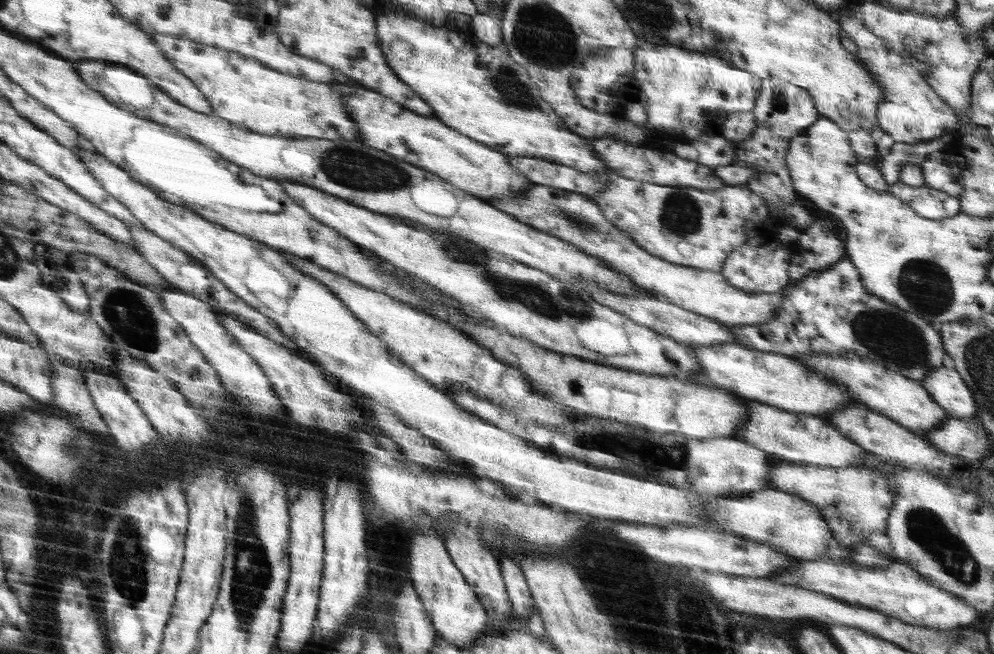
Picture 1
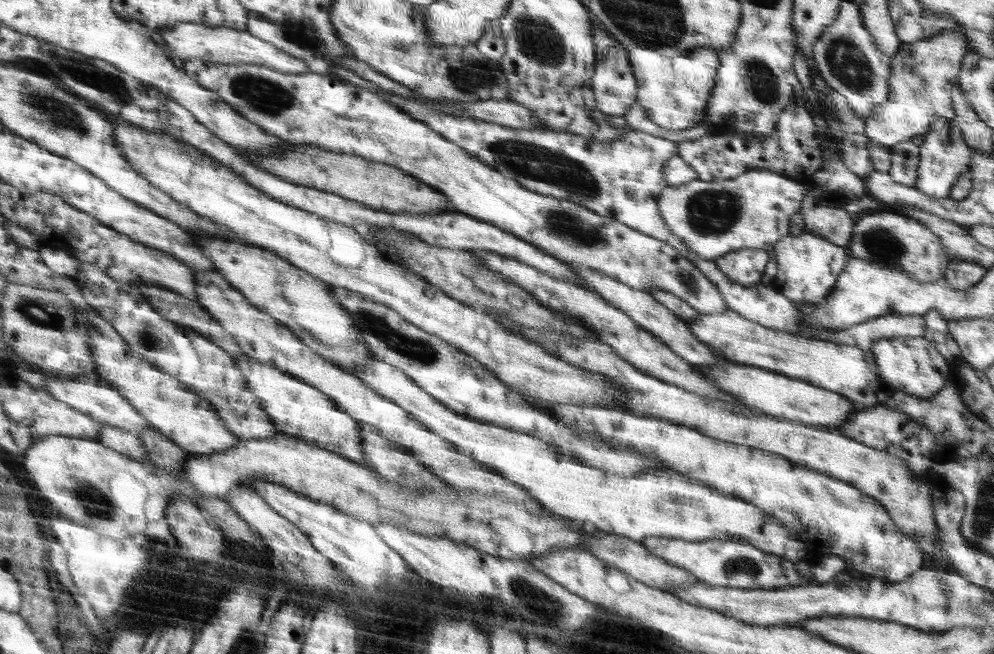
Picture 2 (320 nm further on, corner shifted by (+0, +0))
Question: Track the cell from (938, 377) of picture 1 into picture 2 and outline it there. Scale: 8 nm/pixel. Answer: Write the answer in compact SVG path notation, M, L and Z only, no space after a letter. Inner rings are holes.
M924 337L883 338L870 346L878 371L891 390L929 399L949 383L950 365Z

